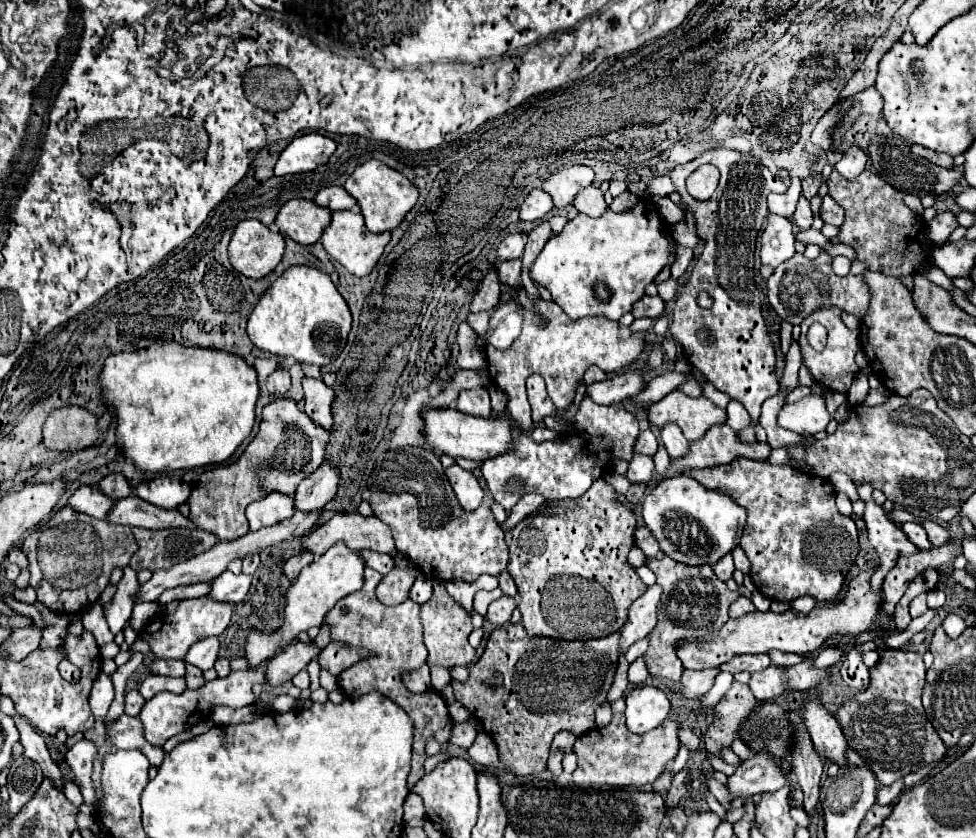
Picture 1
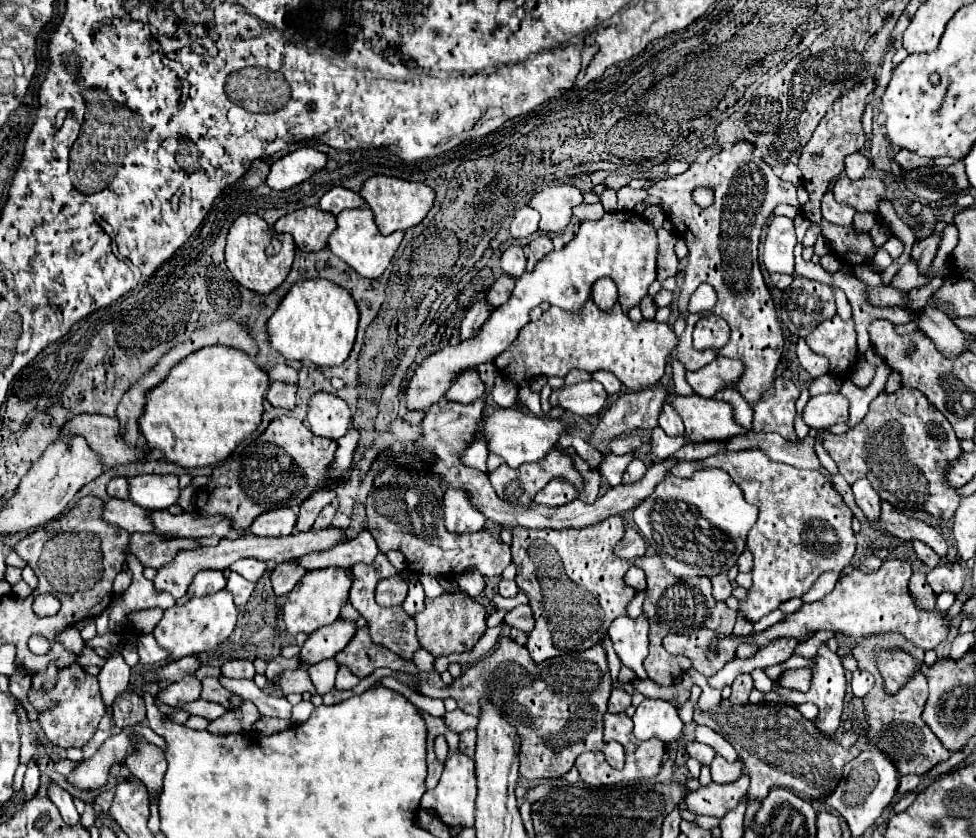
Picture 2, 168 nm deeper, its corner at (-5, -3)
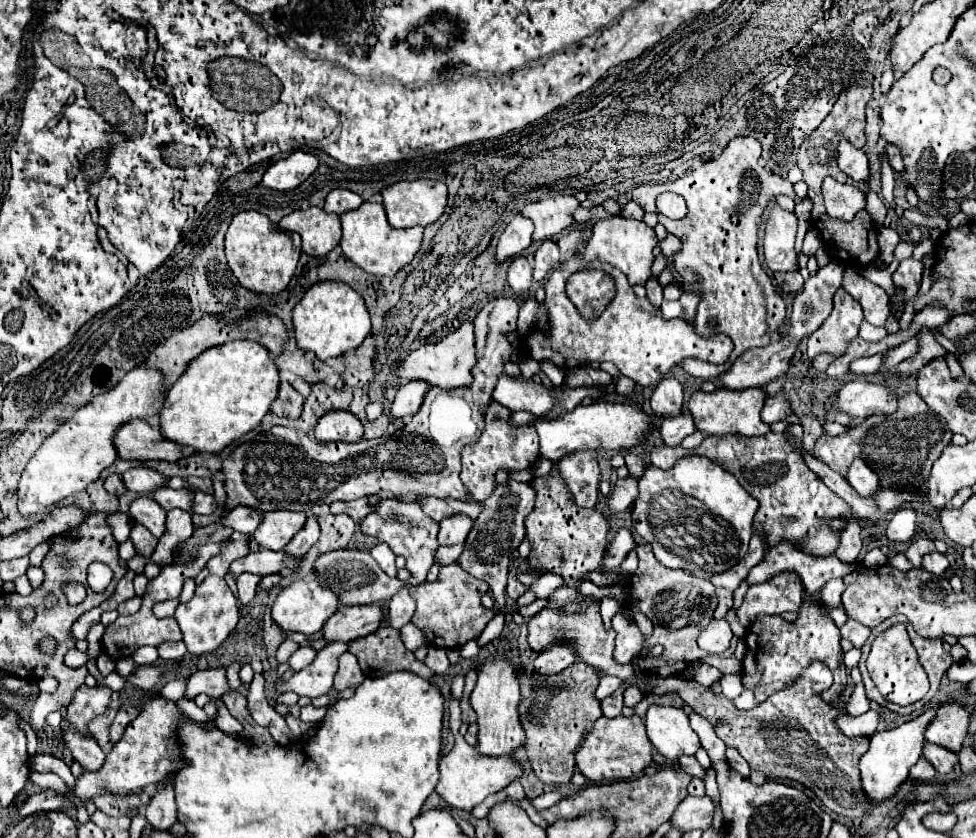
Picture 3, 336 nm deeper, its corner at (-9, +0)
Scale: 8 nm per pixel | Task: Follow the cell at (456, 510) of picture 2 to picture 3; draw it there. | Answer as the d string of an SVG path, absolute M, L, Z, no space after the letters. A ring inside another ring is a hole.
M449 515L441 521L439 529L439 543L441 545L455 545L463 543L473 527L473 519L467 515Z

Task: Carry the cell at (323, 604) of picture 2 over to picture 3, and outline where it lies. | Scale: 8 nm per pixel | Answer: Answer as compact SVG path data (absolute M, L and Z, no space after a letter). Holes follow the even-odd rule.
M313 579L313 581L293 581L275 599L273 609L271 609L271 615L273 615L275 623L285 633L299 631L299 633L305 633L309 637L309 635L321 631L323 623L337 611L337 607L339 607L339 597L329 587L321 585L319 579Z

